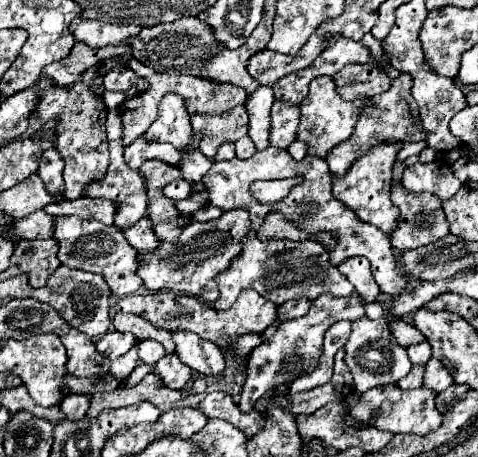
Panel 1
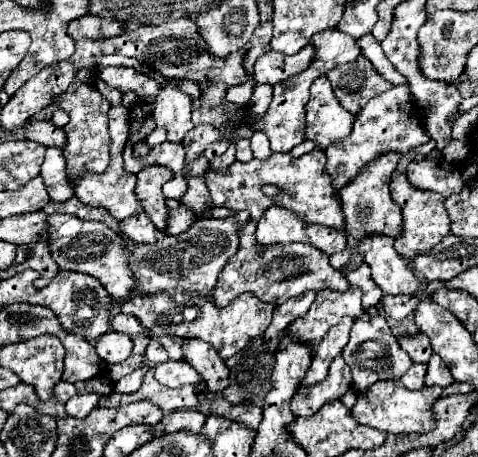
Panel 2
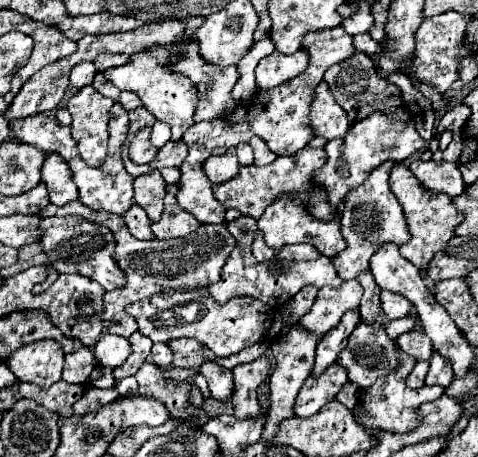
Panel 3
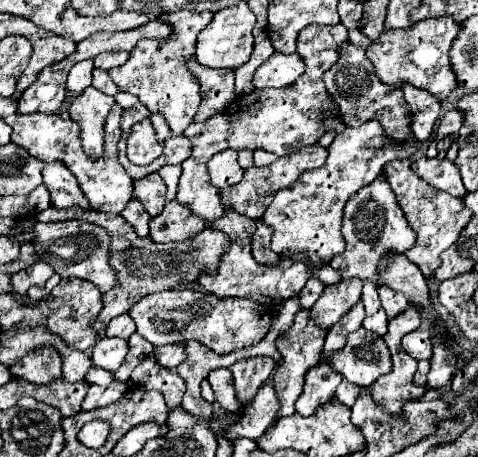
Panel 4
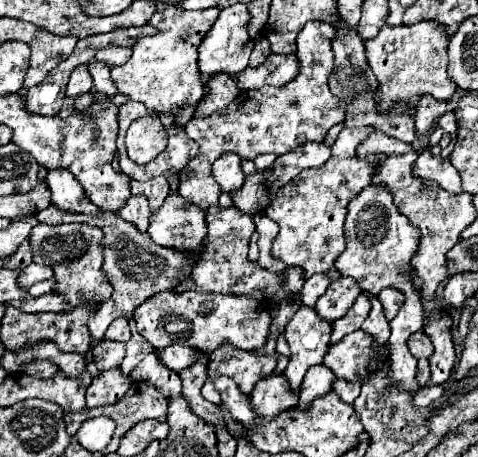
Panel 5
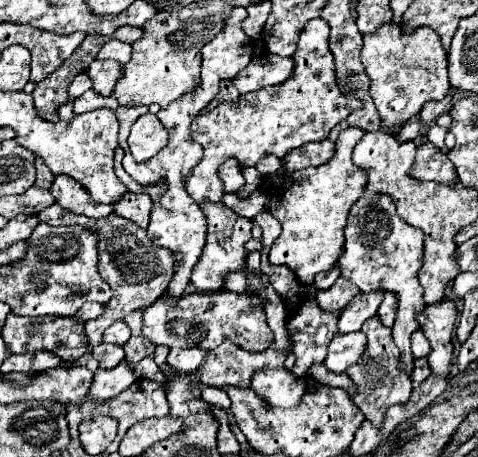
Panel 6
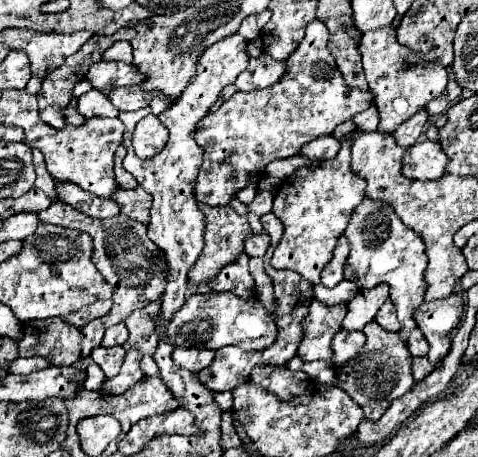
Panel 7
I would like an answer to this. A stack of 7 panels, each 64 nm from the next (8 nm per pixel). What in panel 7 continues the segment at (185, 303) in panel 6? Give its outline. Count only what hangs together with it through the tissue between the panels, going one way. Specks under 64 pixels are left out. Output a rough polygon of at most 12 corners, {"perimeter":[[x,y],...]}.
{"perimeter":[[192,294],[174,346],[262,350],[278,326],[258,298]]}

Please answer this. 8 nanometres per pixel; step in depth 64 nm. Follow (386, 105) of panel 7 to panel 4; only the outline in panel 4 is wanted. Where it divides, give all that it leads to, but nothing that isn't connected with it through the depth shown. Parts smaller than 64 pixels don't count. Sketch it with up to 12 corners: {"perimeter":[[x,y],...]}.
{"perimeter":[[436,18],[384,28],[368,46],[380,82],[446,100],[460,26]]}

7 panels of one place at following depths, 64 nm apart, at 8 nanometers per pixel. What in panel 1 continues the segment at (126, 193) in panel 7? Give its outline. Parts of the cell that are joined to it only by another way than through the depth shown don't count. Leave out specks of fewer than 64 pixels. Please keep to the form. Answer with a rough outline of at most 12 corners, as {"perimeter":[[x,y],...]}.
{"perimeter":[[148,216],[122,232],[138,252],[150,252],[158,238]]}

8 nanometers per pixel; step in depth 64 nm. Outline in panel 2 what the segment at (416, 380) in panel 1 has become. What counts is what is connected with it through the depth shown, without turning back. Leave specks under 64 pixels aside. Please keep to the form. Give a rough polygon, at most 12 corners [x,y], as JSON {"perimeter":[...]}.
{"perimeter":[[412,364],[400,378],[410,390],[424,386],[428,364]]}

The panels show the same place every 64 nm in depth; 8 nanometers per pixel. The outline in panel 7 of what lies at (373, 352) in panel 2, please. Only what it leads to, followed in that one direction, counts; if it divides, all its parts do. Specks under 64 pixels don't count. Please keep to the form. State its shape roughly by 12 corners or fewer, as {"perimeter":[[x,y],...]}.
{"perimeter":[[338,330],[332,364],[346,364],[366,342],[364,332]]}

